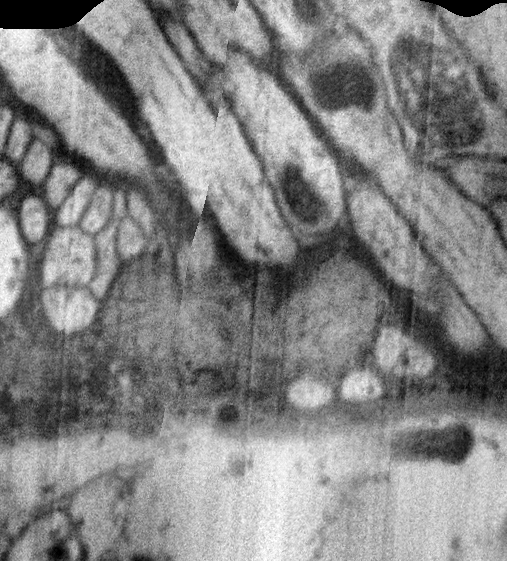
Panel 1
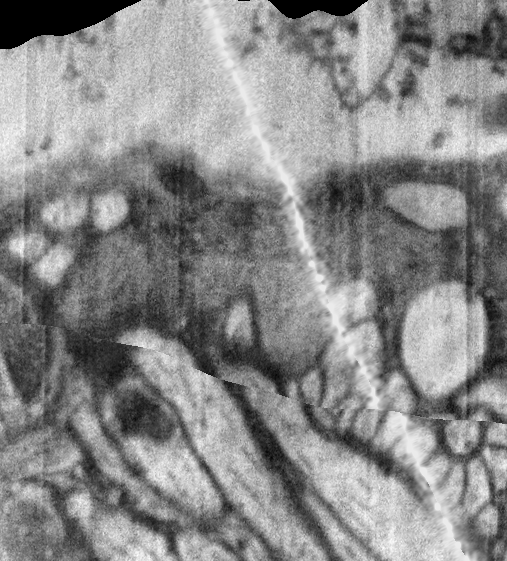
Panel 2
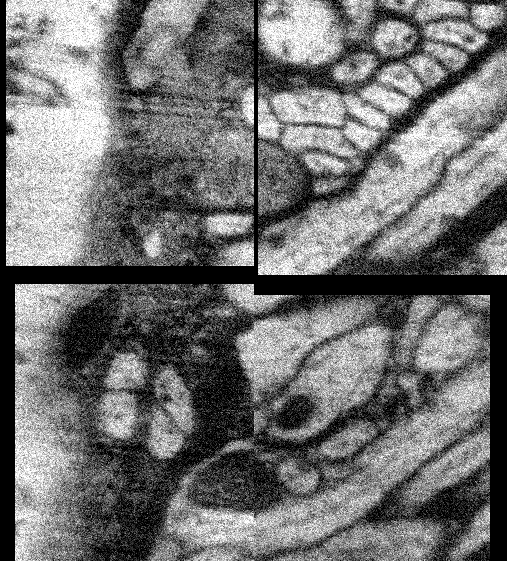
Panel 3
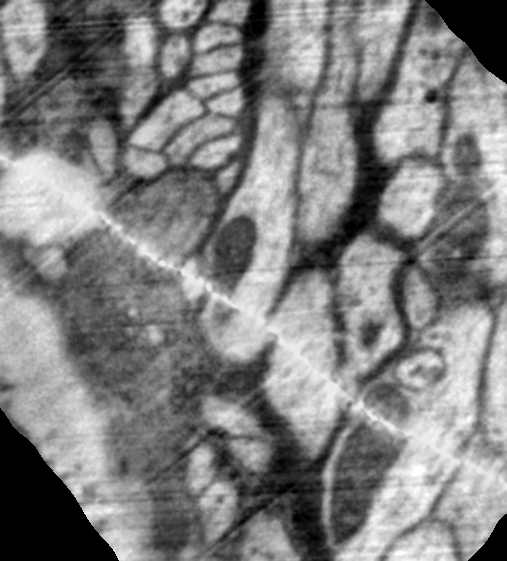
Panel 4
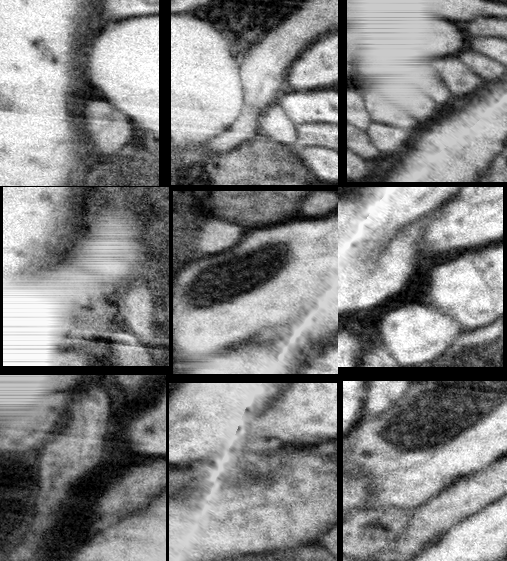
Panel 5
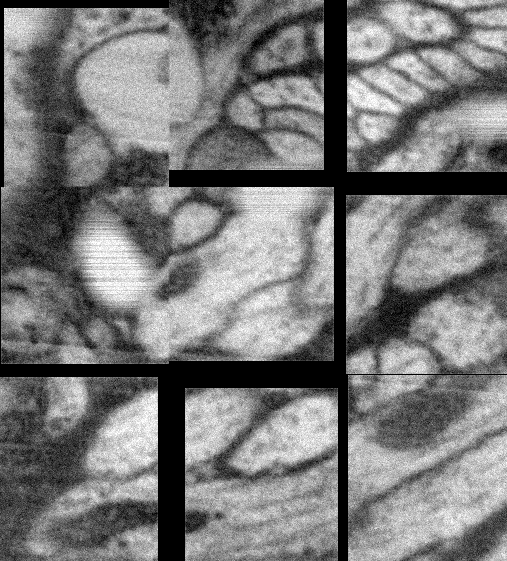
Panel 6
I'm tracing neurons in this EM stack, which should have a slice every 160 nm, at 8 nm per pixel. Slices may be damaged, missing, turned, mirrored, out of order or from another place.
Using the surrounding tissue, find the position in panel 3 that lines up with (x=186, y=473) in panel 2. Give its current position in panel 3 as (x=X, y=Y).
(x=379, y=342)

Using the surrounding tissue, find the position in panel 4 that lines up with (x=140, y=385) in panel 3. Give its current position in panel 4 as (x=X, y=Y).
(x=235, y=446)

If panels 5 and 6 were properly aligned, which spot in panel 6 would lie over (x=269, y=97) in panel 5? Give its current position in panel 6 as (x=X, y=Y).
(x=233, y=82)

